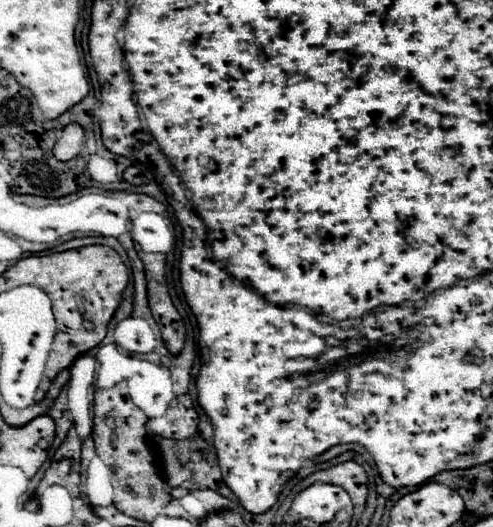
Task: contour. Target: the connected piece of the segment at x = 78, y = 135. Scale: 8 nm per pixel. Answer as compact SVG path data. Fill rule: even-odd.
M79 124L65 126L63 132L61 132L61 138L55 142L55 148L53 148L55 158L57 160L71 160L71 158L75 158L81 152L83 140L85 140L85 134L83 134L83 128Z

